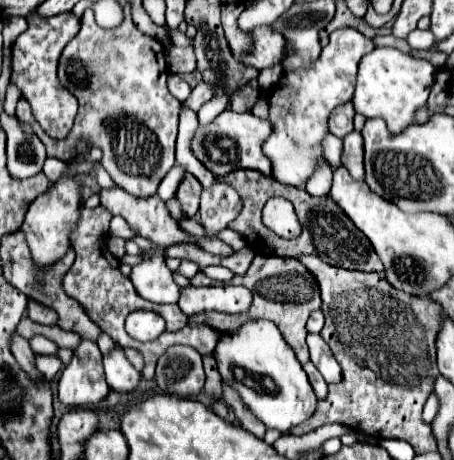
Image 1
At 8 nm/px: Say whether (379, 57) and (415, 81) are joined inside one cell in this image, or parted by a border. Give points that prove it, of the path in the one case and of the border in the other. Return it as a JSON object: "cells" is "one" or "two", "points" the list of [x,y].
{"cells":"one","points":[[396,70]]}

